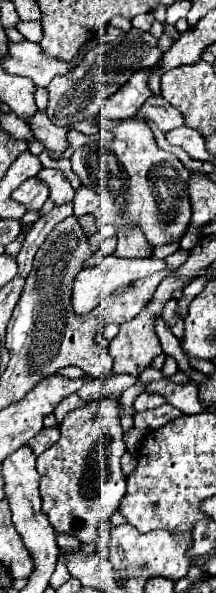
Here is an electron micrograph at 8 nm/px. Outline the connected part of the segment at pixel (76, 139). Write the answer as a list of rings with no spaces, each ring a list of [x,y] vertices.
[[[68,131],[66,139],[68,139],[68,149],[62,151],[62,155],[60,155],[58,159],[70,159],[72,153],[74,153],[80,145],[86,145],[86,143],[94,141],[96,135],[84,135],[84,133],[78,133],[78,131]]]

